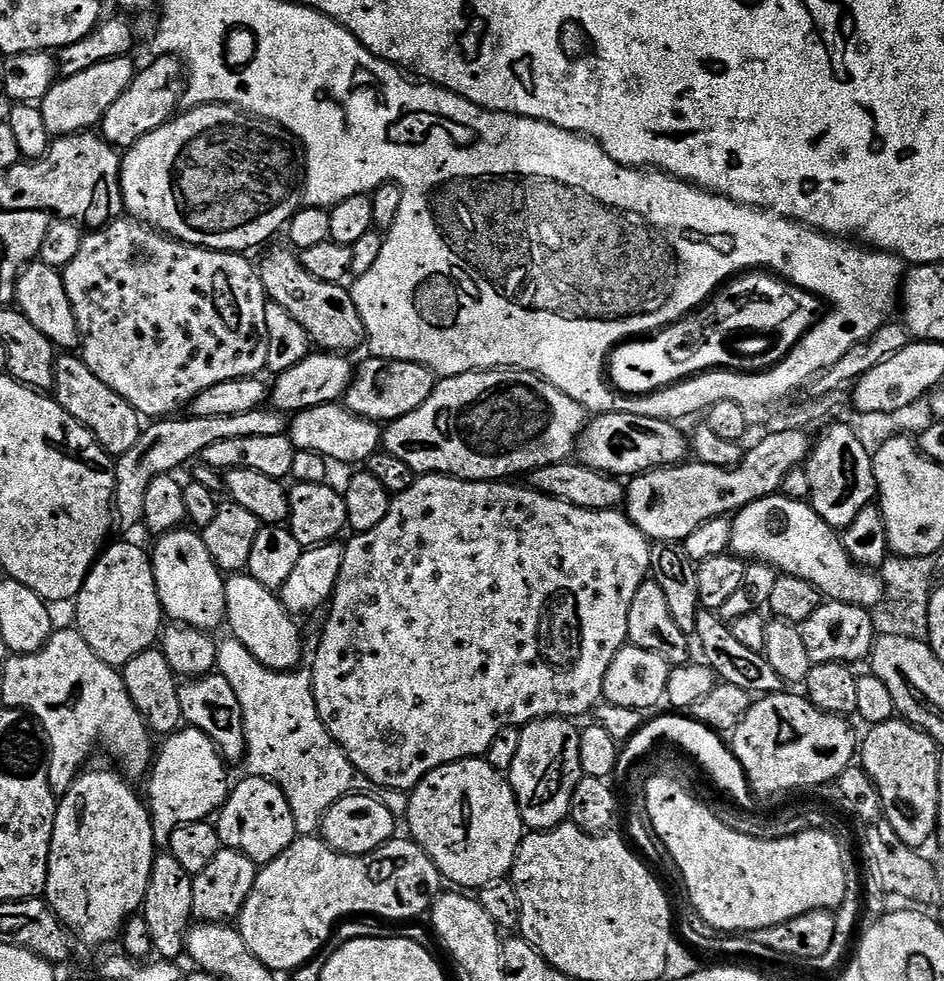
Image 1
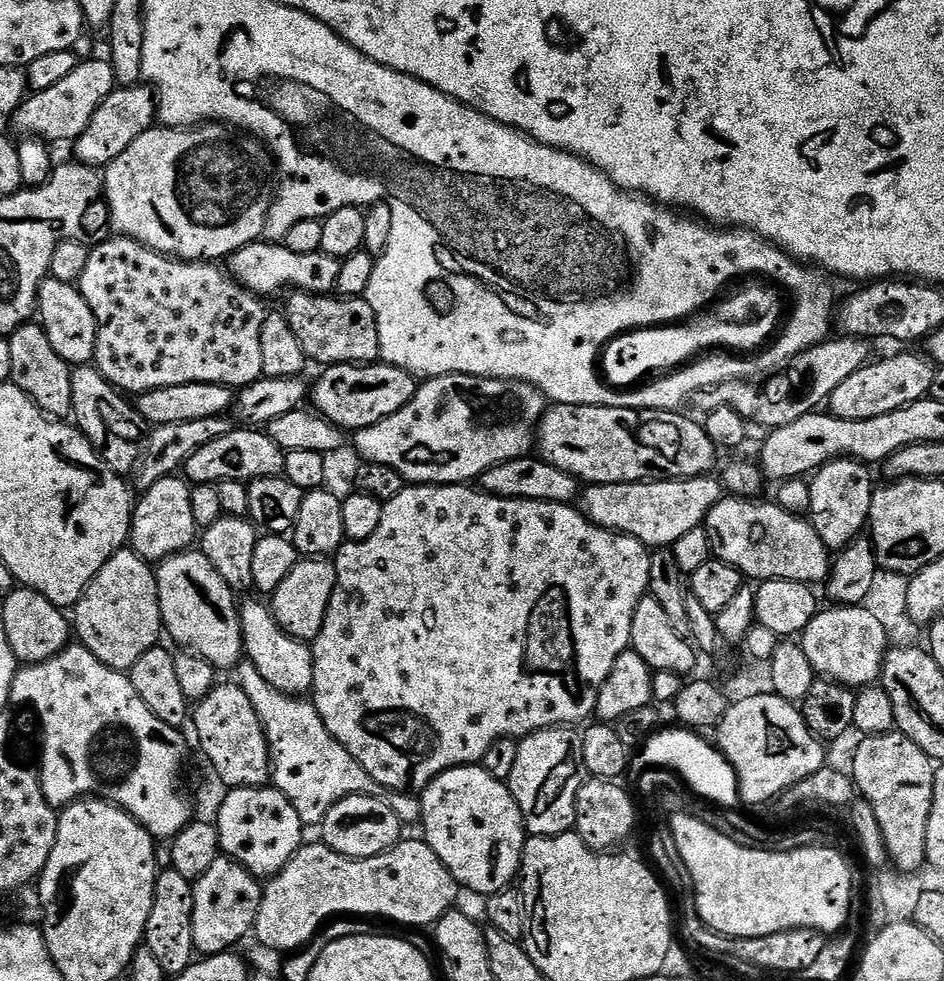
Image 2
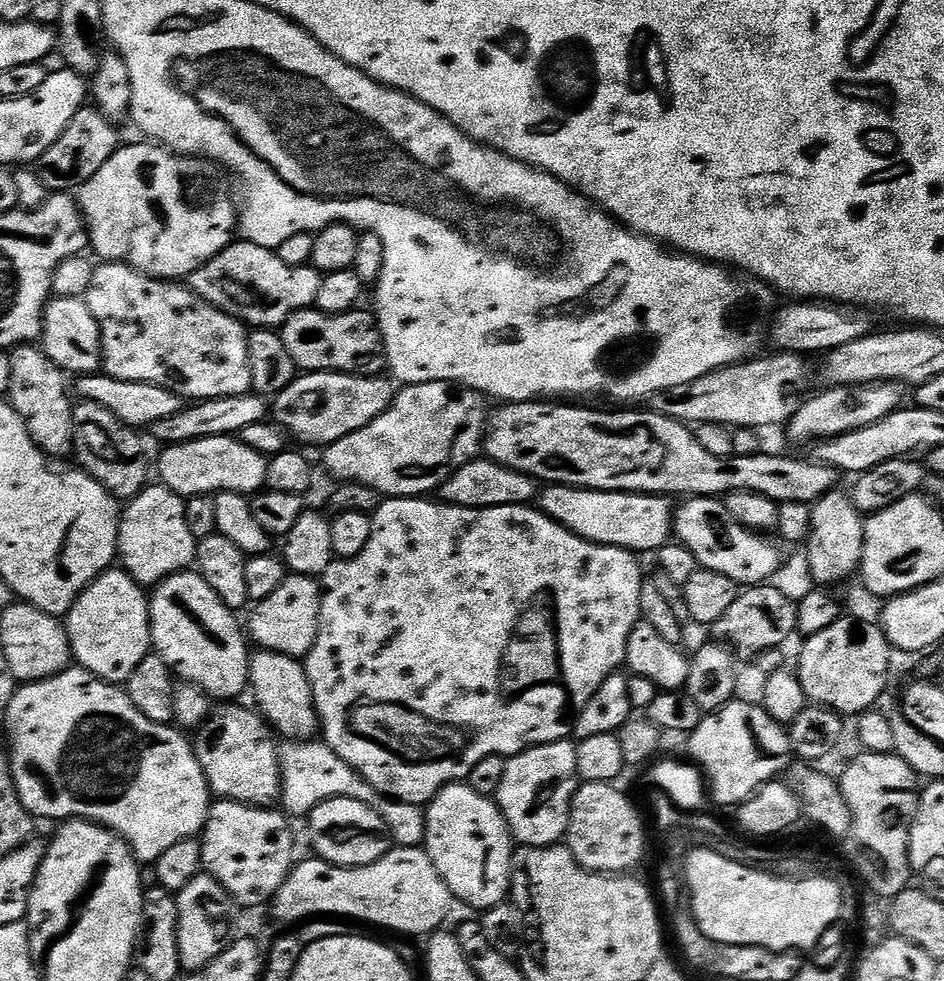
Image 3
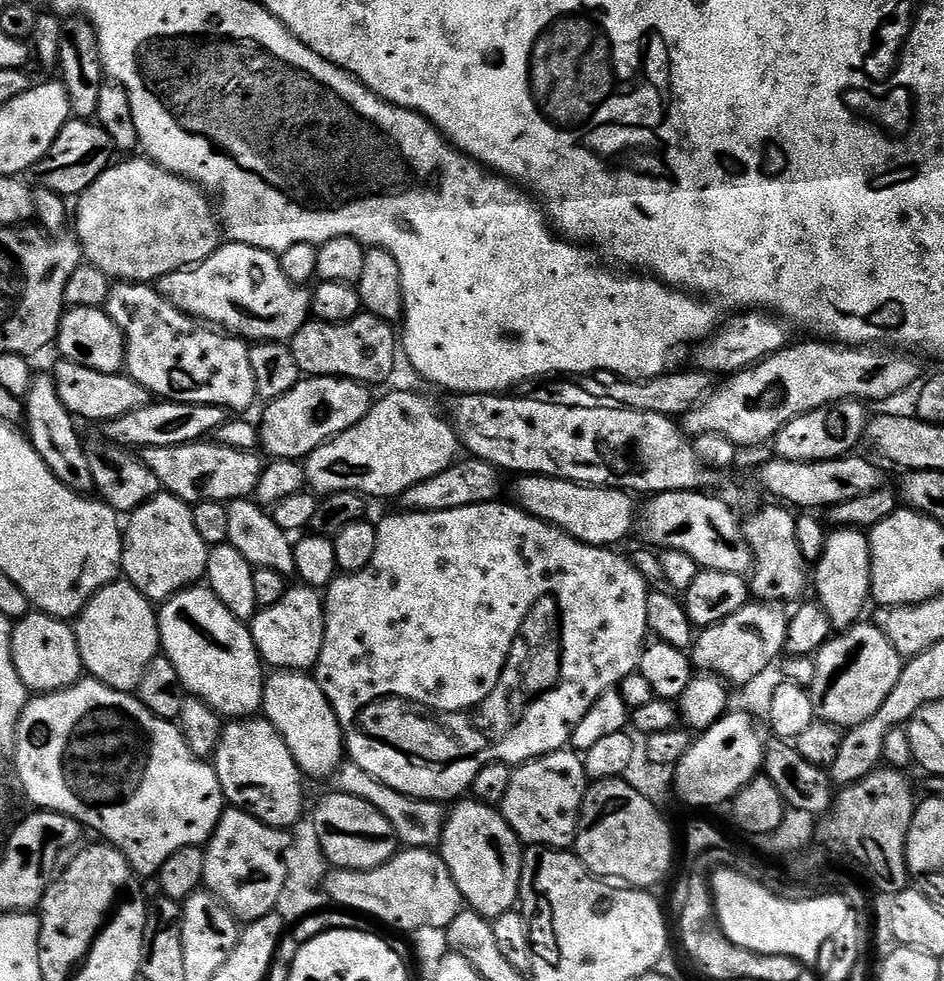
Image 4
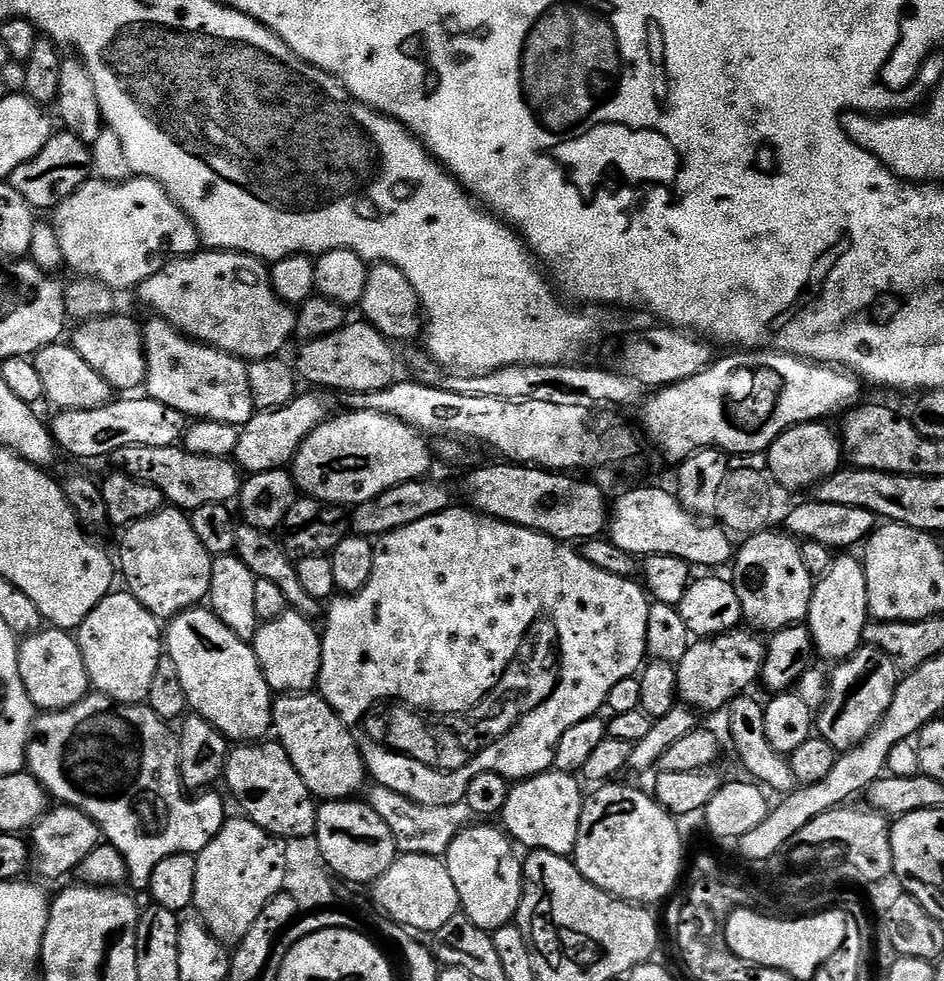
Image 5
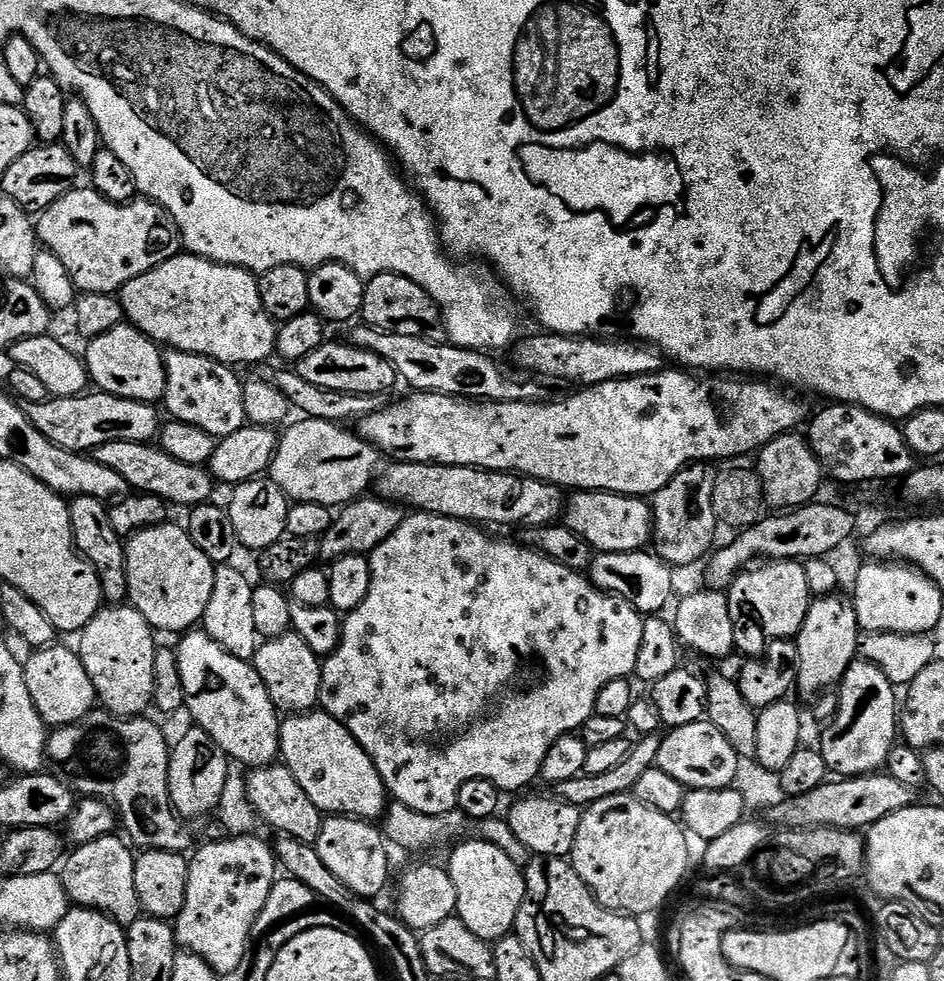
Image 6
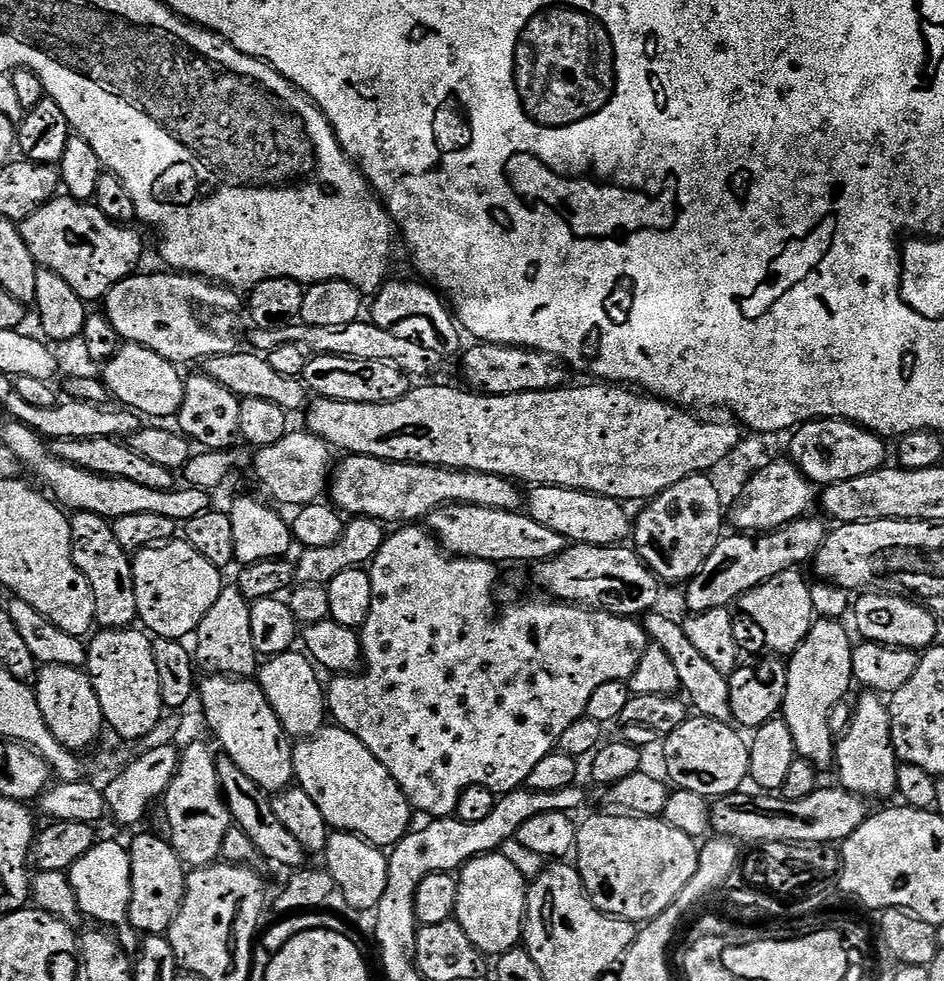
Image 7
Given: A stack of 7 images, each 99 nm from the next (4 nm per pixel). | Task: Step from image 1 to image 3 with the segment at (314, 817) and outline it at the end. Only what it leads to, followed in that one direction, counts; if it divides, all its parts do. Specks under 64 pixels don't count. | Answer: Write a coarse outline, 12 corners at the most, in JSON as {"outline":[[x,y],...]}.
{"outline":[[326,742],[280,748],[282,808],[307,817],[339,796],[371,804],[399,847],[424,844],[421,805],[376,792]]}

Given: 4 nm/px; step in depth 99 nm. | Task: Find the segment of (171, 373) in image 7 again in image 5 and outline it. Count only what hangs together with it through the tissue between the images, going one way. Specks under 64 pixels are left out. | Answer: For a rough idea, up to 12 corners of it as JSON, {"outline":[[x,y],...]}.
{"outline":[[113,314],[77,323],[75,352],[113,390],[148,379],[144,333]]}

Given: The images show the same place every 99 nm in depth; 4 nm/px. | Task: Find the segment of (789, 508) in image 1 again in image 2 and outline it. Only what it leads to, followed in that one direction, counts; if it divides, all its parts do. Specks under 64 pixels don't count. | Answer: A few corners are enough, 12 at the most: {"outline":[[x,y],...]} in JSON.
{"outline":[[721,498],[702,527],[745,577],[827,581],[830,550],[803,516]]}

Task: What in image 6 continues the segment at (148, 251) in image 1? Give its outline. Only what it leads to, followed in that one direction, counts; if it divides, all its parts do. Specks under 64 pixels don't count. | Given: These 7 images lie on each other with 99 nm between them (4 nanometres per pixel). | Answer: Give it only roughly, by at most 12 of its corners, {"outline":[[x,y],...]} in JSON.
{"outline":[[168,350],[163,407],[223,438],[242,430],[244,380],[209,356]]}

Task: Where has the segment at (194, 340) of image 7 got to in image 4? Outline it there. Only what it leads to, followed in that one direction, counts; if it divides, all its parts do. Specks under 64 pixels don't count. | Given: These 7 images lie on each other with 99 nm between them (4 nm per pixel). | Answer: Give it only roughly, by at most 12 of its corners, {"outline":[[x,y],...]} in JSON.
{"outline":[[221,243],[154,287],[245,342],[291,341],[311,291],[273,253]]}

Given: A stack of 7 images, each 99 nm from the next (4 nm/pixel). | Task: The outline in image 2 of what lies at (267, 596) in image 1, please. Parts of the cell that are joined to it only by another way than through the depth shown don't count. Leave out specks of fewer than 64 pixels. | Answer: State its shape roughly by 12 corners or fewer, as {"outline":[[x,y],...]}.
{"outline":[[241,603],[244,656],[274,690],[314,682],[311,647],[267,603]]}

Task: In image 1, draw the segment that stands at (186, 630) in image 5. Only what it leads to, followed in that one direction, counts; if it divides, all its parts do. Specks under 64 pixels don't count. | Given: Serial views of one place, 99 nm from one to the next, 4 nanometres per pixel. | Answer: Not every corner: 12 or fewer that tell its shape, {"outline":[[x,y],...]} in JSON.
{"outline":[[199,531],[150,548],[158,598],[177,624],[225,623],[225,573]]}

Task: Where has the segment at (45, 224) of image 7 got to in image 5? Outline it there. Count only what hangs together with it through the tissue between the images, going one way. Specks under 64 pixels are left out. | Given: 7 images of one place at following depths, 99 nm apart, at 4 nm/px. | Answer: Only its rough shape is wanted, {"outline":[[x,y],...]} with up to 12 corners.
{"outline":[[89,178],[54,209],[73,273],[135,289],[201,247],[153,180]]}

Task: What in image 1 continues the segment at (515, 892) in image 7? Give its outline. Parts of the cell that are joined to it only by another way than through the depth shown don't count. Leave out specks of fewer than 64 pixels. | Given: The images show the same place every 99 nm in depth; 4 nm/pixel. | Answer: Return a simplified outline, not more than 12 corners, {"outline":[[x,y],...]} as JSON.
{"outline":[[438,766],[408,797],[411,839],[449,885],[505,879],[526,835],[507,775]]}

